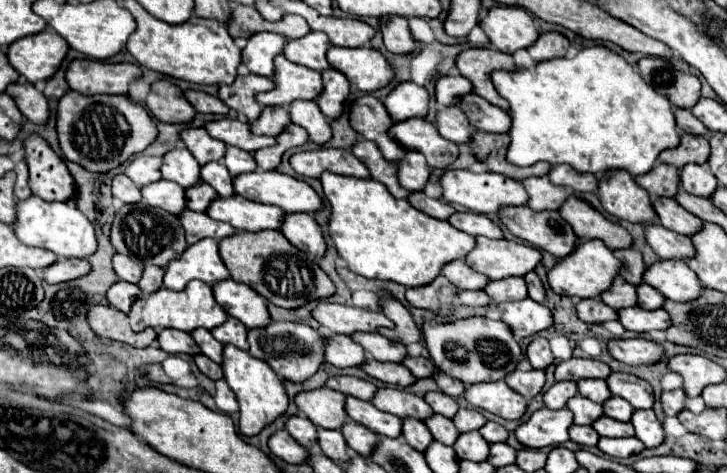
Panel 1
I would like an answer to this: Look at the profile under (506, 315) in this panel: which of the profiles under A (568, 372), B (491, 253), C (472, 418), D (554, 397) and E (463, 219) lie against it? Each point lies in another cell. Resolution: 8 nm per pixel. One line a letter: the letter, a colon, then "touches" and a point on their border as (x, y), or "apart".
A: apart
B: apart
C: apart
D: apart
E: apart

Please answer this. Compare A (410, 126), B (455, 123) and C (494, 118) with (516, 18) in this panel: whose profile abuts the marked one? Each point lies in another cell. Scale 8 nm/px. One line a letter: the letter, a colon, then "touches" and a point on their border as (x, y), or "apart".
A: apart
B: apart
C: apart

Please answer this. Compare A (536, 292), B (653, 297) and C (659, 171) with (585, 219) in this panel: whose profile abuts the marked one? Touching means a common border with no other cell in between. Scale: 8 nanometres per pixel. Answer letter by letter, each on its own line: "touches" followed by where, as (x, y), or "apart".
A: apart
B: apart
C: apart

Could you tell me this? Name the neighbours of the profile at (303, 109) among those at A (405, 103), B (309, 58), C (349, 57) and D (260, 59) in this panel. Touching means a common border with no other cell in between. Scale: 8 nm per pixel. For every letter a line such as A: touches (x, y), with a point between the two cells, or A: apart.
A: apart
B: apart
C: apart
D: apart

